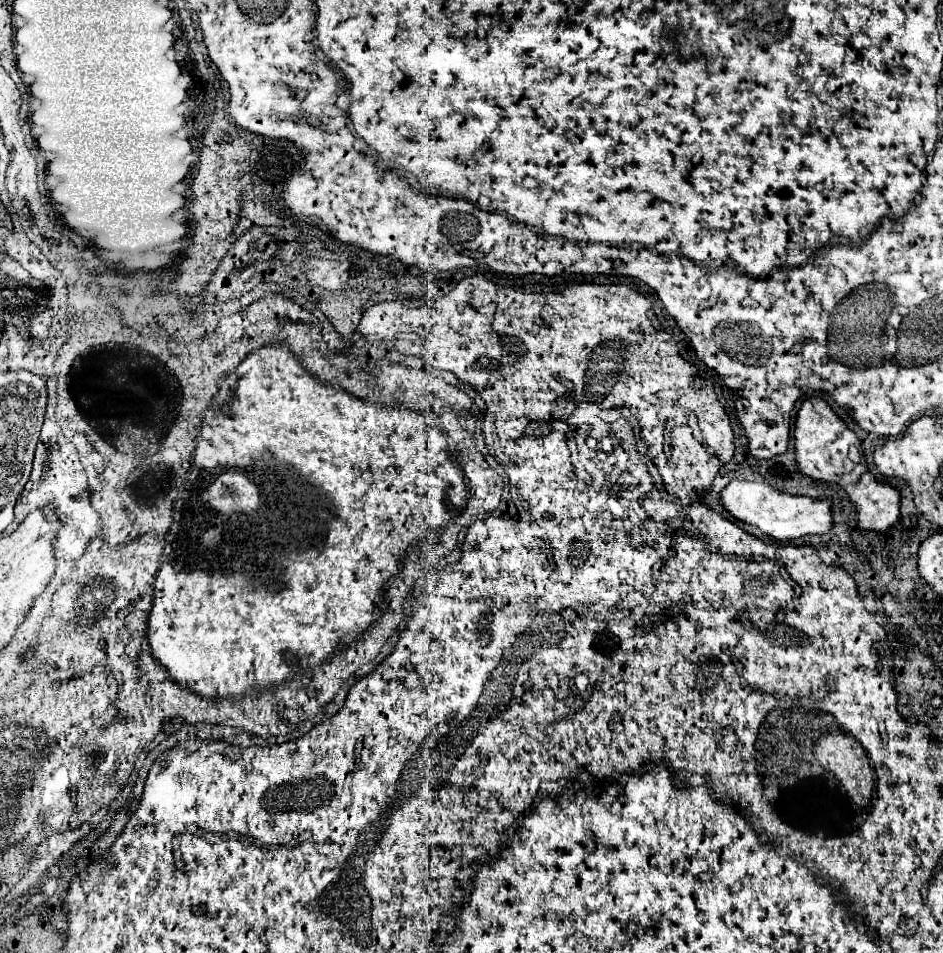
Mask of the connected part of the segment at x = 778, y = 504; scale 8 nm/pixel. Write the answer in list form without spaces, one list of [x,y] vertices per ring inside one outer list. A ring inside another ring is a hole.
[[[731,482],[721,492],[721,502],[737,520],[753,524],[763,534],[777,540],[795,540],[807,534],[827,534],[833,528],[833,498],[793,496],[763,482]]]

